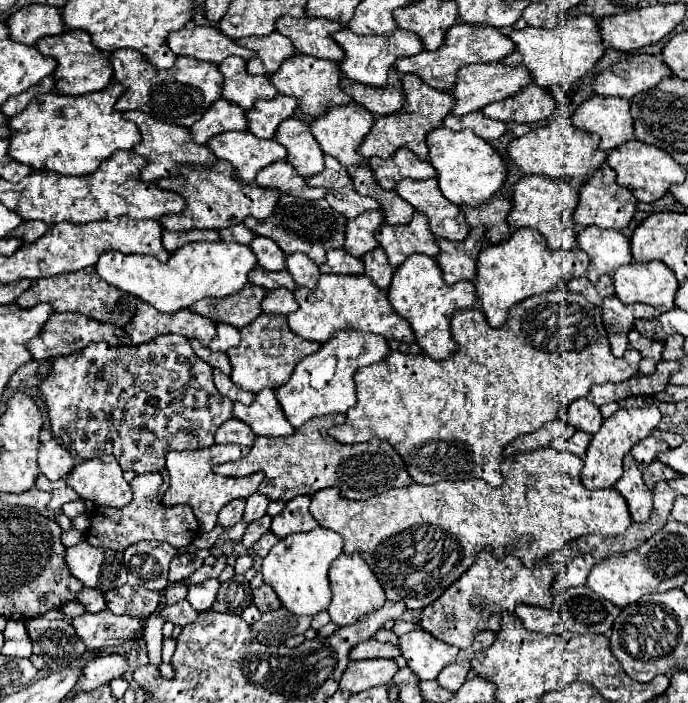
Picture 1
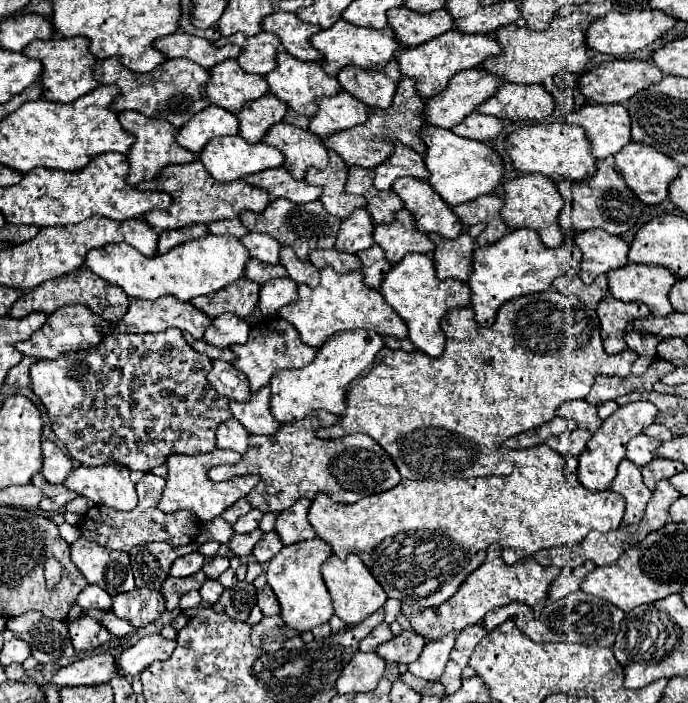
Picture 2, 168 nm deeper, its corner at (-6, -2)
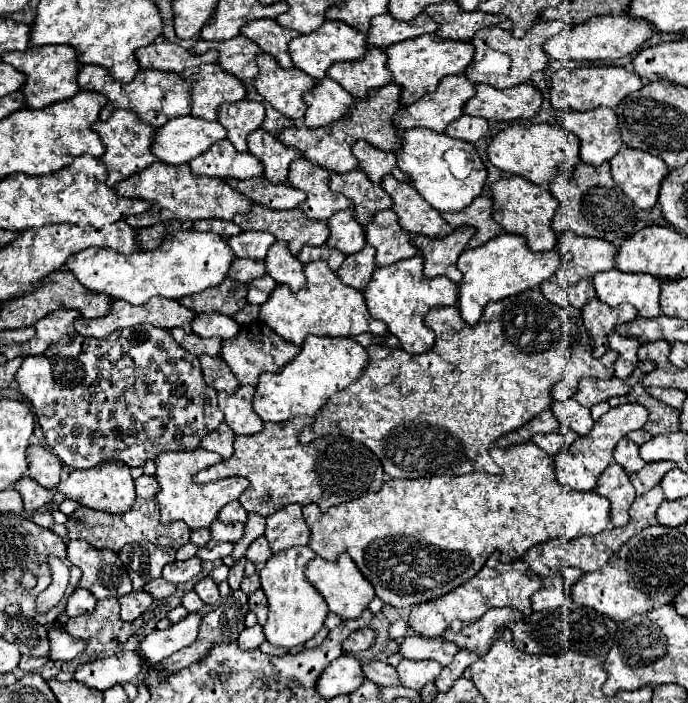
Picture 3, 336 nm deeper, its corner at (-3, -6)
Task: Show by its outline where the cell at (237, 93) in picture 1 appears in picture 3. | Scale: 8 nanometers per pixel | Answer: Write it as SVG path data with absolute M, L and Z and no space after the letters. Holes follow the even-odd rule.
M217 64L189 68L181 76L191 80L193 86L193 118L215 120L219 104L239 102L245 98L245 88L241 80L225 74Z

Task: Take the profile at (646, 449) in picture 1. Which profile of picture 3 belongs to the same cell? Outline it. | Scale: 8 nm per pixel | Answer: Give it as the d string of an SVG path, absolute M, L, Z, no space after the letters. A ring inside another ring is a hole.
M621 438L621 442L615 446L613 458L619 466L623 466L627 474L633 474L645 466L645 460L639 458L639 446L629 438Z

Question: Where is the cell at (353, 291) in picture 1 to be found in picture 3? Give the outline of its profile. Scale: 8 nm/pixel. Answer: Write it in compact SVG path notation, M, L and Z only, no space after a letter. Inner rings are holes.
M313 260L303 266L307 284L299 292L291 292L289 286L277 284L267 302L259 310L259 320L265 322L275 334L301 346L305 336L357 336L371 330L371 314L367 314L363 292L345 286L323 260Z

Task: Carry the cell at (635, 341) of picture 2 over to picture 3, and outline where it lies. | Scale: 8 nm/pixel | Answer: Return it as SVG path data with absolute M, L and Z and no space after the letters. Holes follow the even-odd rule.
M611 332L609 348L619 354L617 362L613 364L613 376L627 378L629 374L633 374L633 370L637 368L637 362L639 362L639 358L637 358L639 342L633 342L633 338L625 338L625 336L619 336L617 332Z

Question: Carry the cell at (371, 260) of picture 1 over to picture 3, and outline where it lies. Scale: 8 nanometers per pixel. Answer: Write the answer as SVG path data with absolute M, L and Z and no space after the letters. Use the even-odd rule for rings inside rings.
M365 246L361 252L345 258L341 268L337 270L337 276L341 278L343 284L363 290L367 286L367 282L371 280L375 268L377 268L375 266L375 250L371 246Z

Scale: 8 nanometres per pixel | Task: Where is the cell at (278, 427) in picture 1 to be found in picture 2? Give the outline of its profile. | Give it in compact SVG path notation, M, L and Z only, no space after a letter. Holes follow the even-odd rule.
M270 388L252 392L250 402L230 402L234 418L250 430L250 434L274 434L280 430L280 422L270 412Z

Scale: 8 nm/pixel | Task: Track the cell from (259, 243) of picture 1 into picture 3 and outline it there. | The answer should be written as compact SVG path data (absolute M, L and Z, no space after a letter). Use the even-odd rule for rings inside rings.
M241 232L233 238L227 238L227 244L237 258L251 260L263 260L273 242L275 238L269 232Z

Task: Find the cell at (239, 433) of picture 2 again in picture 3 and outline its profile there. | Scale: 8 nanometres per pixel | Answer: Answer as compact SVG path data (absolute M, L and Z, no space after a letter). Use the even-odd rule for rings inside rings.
M223 422L223 424L219 424L219 428L215 428L213 432L205 434L205 438L201 438L199 446L209 450L209 452L215 452L223 460L227 460L233 454L233 438L235 438L233 430Z

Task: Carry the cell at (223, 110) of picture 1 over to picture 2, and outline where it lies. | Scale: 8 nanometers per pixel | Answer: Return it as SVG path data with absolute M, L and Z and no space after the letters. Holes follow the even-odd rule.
M208 106L200 114L196 114L192 120L186 122L184 128L178 132L178 142L192 152L202 152L208 140L214 136L226 136L226 134L238 134L240 122L236 114L220 108L220 106Z

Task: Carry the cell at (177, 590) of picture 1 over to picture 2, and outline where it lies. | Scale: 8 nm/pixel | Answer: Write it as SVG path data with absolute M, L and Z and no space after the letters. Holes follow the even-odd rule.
M188 592L188 594L184 594L180 598L180 608L182 610L192 610L192 608L196 608L200 604L202 604L202 598L200 598L198 592Z

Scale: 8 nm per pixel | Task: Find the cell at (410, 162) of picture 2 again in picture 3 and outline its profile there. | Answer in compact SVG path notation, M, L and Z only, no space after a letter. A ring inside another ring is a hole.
M359 140L359 142L353 144L353 156L357 158L359 168L375 184L379 184L385 174L391 174L397 180L405 180L405 174L401 174L401 170L397 170L397 162L395 162L395 154L393 152L377 150L377 148L369 146L367 142Z

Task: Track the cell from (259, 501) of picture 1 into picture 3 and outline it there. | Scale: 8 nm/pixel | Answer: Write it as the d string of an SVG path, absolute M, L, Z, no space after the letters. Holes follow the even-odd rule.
M215 520L209 532L211 532L211 538L217 542L237 542L243 534L243 524L225 524L221 520Z

